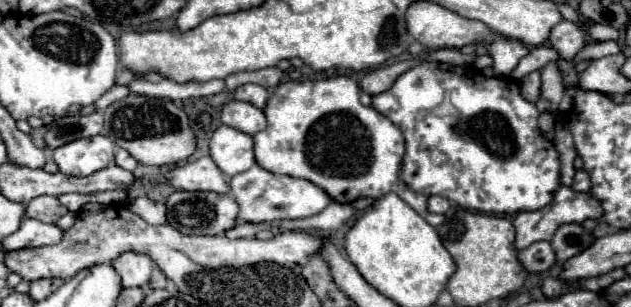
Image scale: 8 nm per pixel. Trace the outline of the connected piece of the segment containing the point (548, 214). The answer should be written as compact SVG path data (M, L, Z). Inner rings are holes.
M561 185L557 189L557 193L553 195L553 201L549 205L545 205L543 209L517 213L517 217L513 219L513 225L515 225L515 243L513 243L513 247L515 249L525 249L535 241L551 239L553 233L557 231L557 227L563 225L563 223L583 223L587 219L599 221L601 217L603 217L603 207L601 207L601 201L597 197L593 197L591 193L579 193L579 191L573 191L565 185Z

